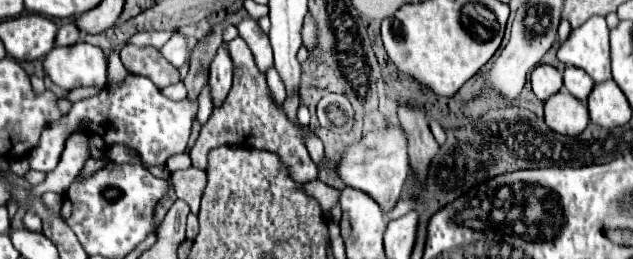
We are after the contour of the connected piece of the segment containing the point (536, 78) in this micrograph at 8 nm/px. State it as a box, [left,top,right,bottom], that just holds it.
[530,66,562,102]

